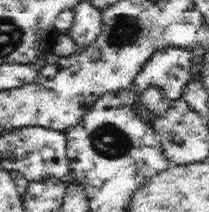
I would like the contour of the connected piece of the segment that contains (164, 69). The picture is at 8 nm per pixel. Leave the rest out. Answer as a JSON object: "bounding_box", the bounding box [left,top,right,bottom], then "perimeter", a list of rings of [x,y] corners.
{"bounding_box":[130,47,190,101],"perimeter":[[[162,47],[152,53],[140,73],[136,74],[130,89],[140,94],[147,89],[156,88],[162,91],[168,101],[180,100],[183,87],[190,79],[190,59],[189,49]]]}

